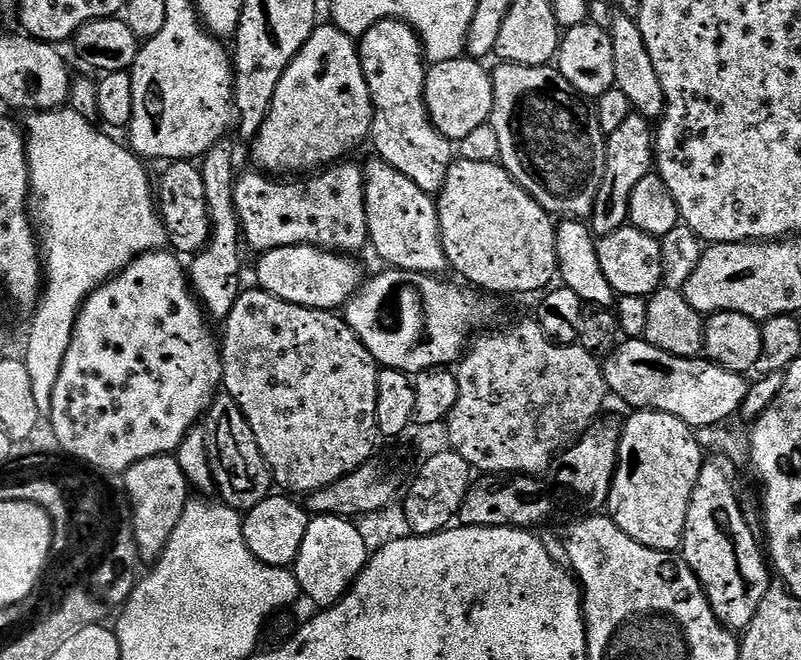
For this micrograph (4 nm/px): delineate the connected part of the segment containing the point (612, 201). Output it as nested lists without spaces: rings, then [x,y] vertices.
[[[635,110],[619,126],[618,130],[606,137],[606,166],[602,174],[602,186],[598,186],[598,198],[590,217],[593,236],[601,238],[614,234],[629,223],[630,194],[642,178],[646,178],[654,168],[654,128],[647,118]]]

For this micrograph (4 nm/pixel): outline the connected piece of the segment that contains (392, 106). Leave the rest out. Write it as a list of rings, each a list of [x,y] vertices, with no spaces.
[[[383,20],[370,26],[370,30],[366,30],[366,34],[359,37],[358,47],[362,74],[366,78],[366,86],[370,86],[372,99],[370,144],[376,147],[375,155],[390,166],[394,166],[394,170],[406,174],[406,178],[410,178],[410,182],[414,182],[414,186],[418,186],[422,191],[429,194],[439,193],[454,159],[454,144],[437,130],[428,116],[424,97],[426,57],[420,37],[409,24],[403,24],[400,20]]]

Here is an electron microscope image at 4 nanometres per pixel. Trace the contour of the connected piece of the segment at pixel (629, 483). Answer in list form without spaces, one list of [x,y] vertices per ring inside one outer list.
[[[646,408],[631,415],[620,430],[618,462],[606,512],[634,542],[650,550],[676,552],[684,542],[686,514],[706,452],[693,428],[674,414]]]

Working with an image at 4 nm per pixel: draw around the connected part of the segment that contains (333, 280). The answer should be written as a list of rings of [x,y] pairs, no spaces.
[[[309,244],[275,248],[257,260],[260,261],[256,264],[256,280],[263,291],[307,308],[343,309],[362,283],[360,268],[351,255],[328,252]]]

